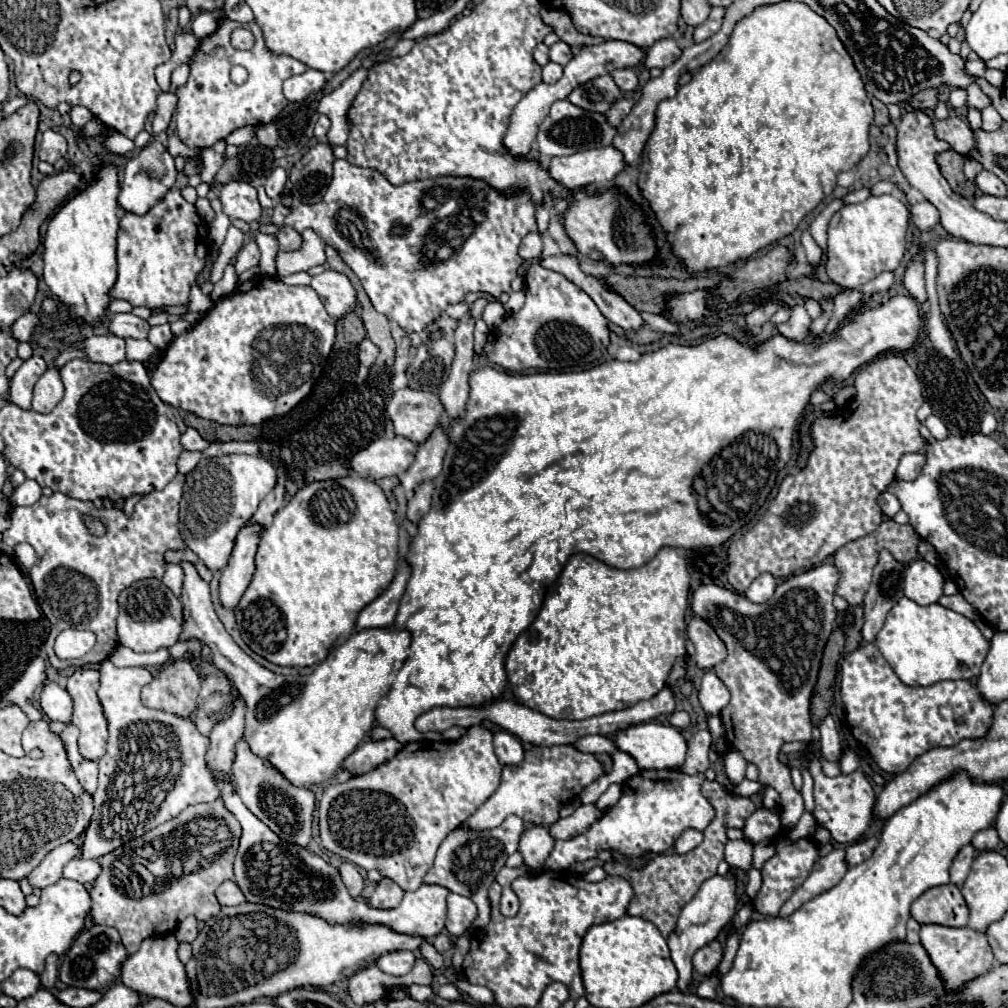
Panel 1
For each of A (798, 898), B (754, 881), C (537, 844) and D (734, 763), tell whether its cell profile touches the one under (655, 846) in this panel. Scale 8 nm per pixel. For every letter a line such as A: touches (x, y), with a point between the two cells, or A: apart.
A: apart
B: apart
C: touches (549, 854)
D: apart

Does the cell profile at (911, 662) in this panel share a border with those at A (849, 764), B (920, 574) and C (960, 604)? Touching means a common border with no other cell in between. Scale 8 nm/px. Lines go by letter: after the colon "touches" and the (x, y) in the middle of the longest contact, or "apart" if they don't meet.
A: apart
B: touches (917, 602)
C: touches (955, 611)

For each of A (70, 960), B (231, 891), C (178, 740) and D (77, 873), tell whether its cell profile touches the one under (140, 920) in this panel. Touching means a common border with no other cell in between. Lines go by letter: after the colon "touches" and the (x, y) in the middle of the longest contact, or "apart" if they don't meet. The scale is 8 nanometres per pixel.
A: touches (118, 933)
B: touches (217, 887)
C: touches (173, 817)
D: touches (99, 874)

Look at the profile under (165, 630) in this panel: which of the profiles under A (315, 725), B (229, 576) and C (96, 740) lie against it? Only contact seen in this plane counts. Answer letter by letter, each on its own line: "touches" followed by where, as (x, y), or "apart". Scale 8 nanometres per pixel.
A: touches (182, 616)
B: apart
C: apart

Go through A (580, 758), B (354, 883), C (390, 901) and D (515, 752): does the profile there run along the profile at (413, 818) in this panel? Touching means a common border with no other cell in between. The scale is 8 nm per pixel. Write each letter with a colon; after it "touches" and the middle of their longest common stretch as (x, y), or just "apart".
A: touches (488, 798)
B: touches (353, 862)
C: touches (395, 882)
D: touches (495, 751)

